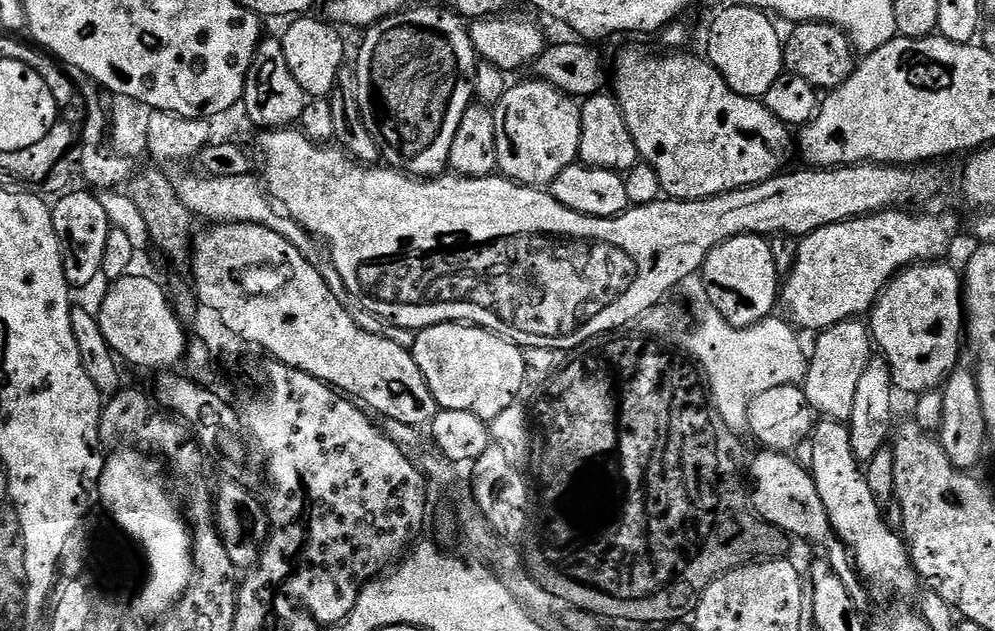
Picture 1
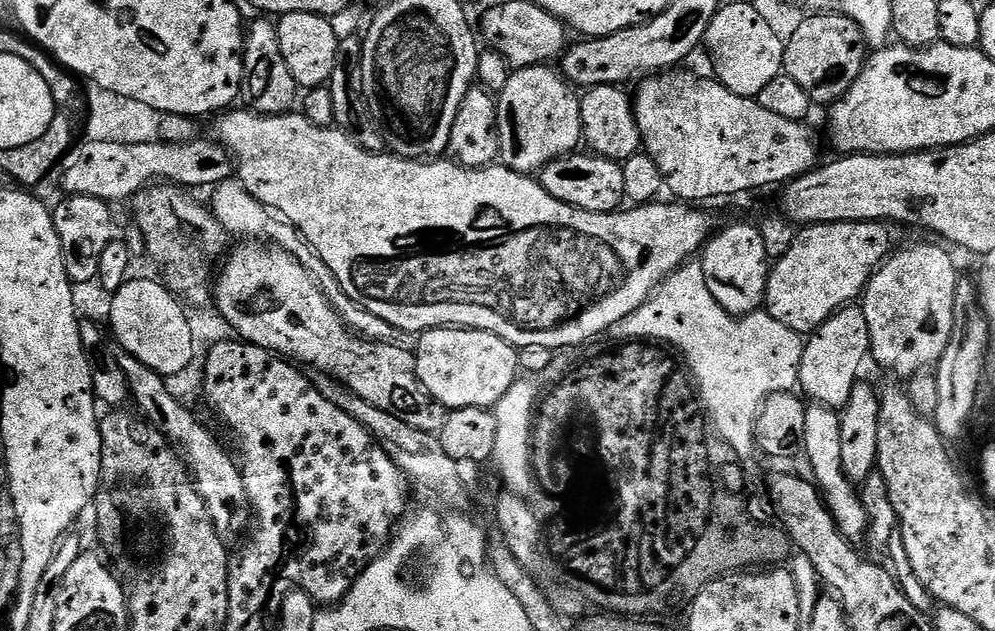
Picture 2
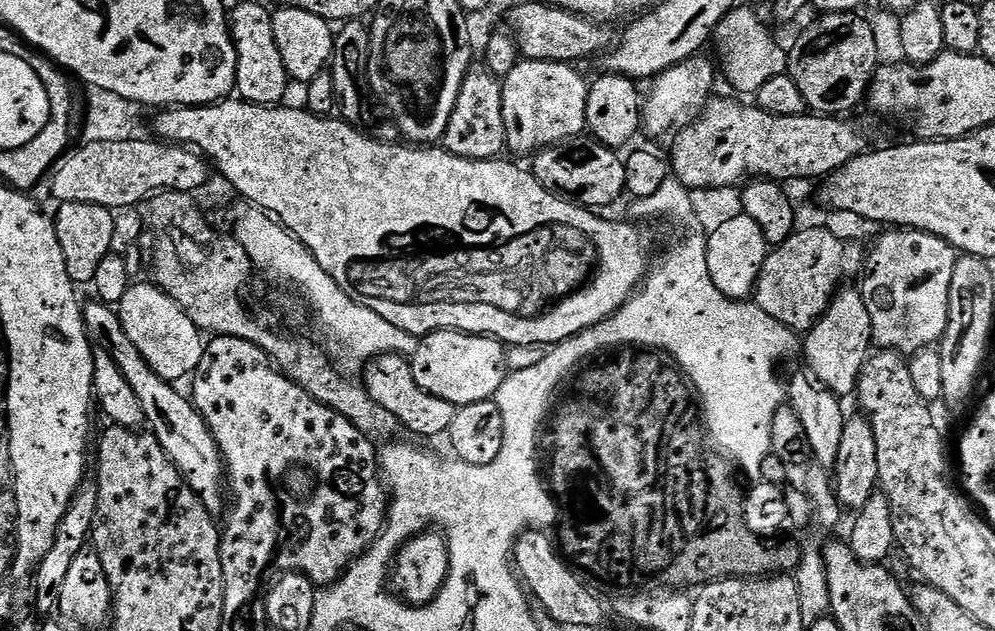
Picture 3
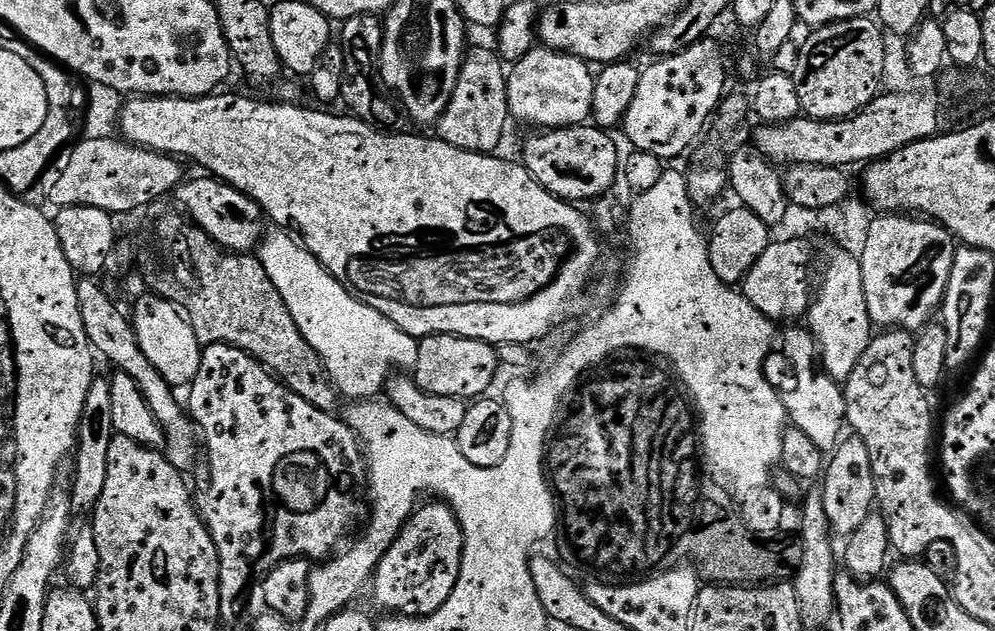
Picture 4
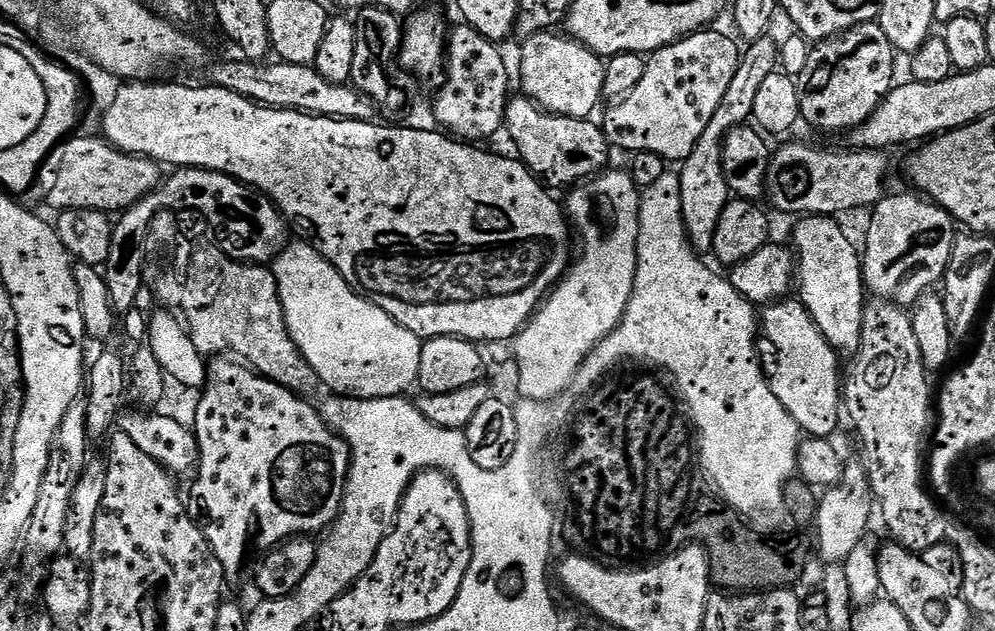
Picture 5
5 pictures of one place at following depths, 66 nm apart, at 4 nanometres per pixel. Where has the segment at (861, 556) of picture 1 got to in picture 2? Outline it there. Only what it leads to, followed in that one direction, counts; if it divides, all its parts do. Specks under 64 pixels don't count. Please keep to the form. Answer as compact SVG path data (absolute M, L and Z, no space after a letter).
M813 403L806 410L806 442L804 451L810 456L811 465L817 475L819 488L828 512L836 519L840 532L848 540L860 542L865 539L868 530L866 510L860 501L857 485L846 476L842 468L842 426L840 412L835 408L825 408L823 404Z

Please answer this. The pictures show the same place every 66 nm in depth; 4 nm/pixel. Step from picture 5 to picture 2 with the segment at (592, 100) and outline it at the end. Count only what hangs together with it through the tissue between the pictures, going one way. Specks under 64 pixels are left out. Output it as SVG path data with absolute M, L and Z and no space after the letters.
M555 67L515 69L508 85L498 93L496 109L500 160L505 168L536 174L559 156L567 156L581 147L584 127L580 96Z

